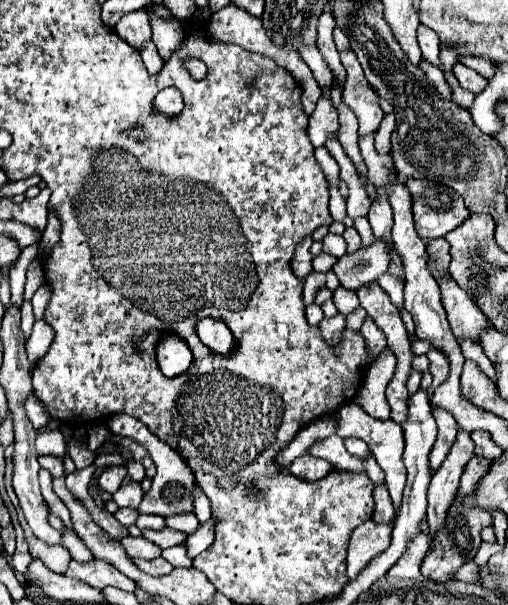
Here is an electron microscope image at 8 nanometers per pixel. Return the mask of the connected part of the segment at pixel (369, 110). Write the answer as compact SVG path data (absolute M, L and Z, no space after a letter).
M345 50L341 52L341 62L347 72L345 86L343 86L343 102L359 118L359 136L365 136L381 124L383 110L379 108L377 94L371 90L369 82L363 78L363 70L359 66L357 56L351 50Z

